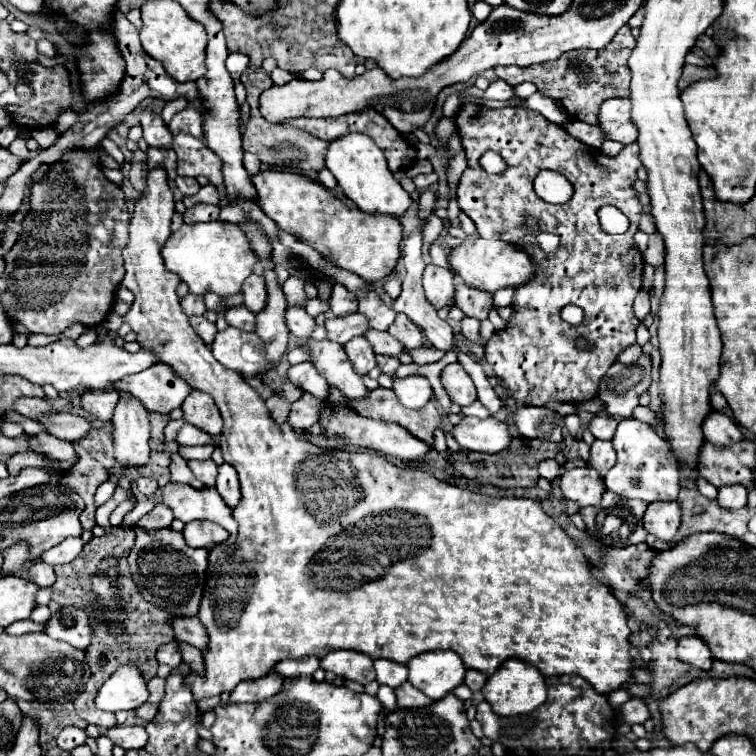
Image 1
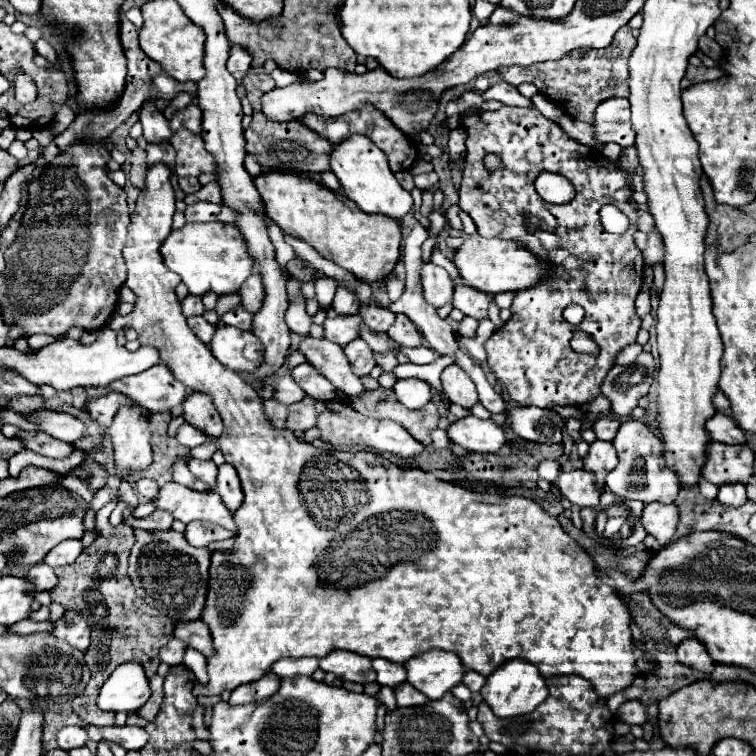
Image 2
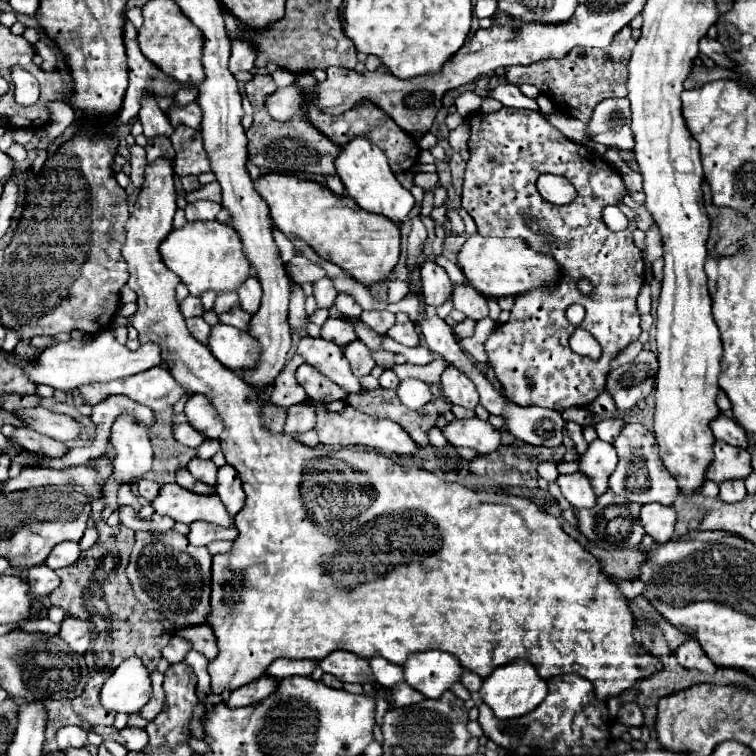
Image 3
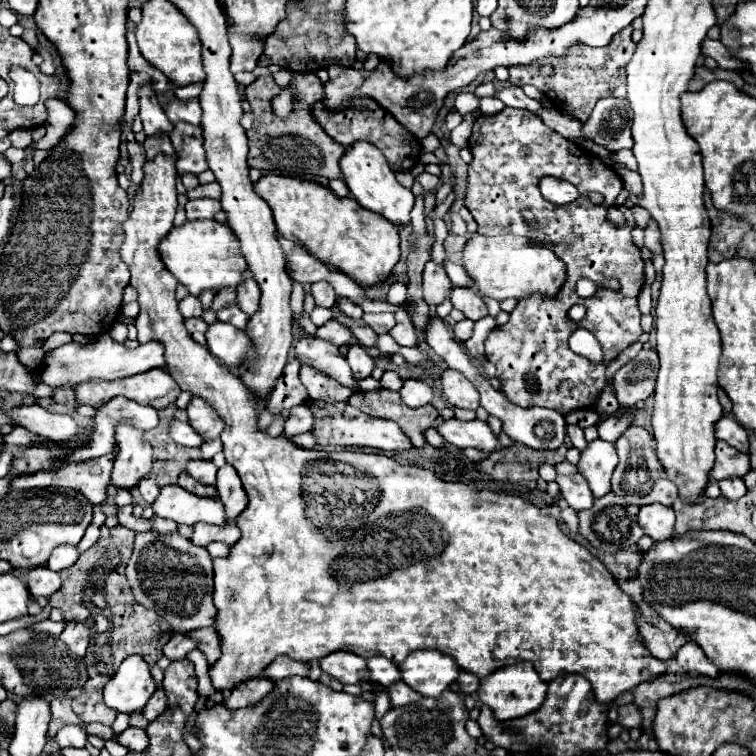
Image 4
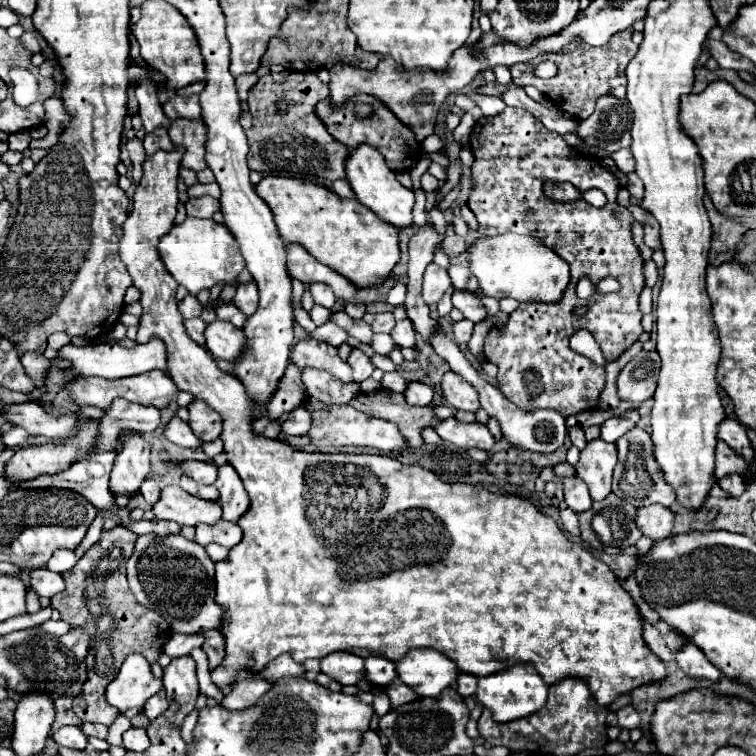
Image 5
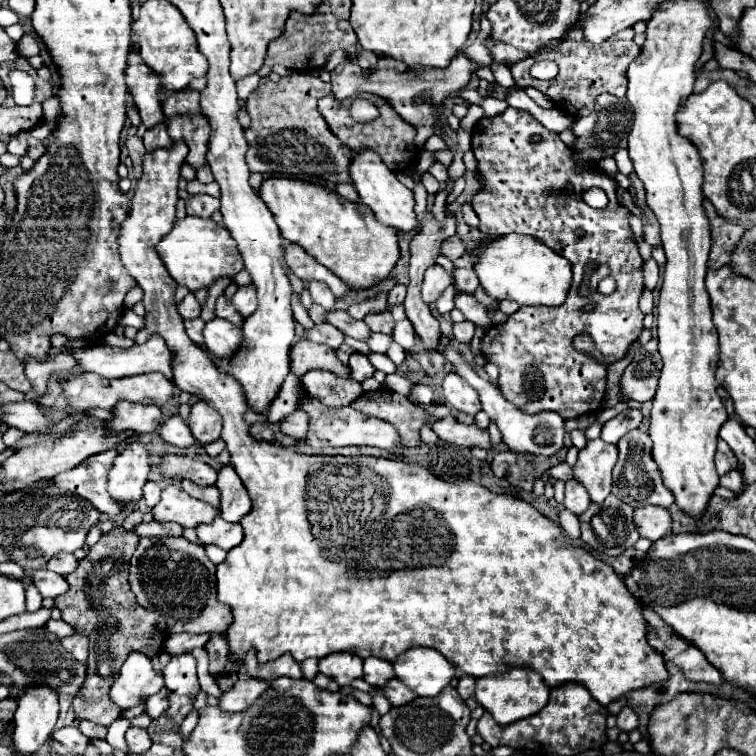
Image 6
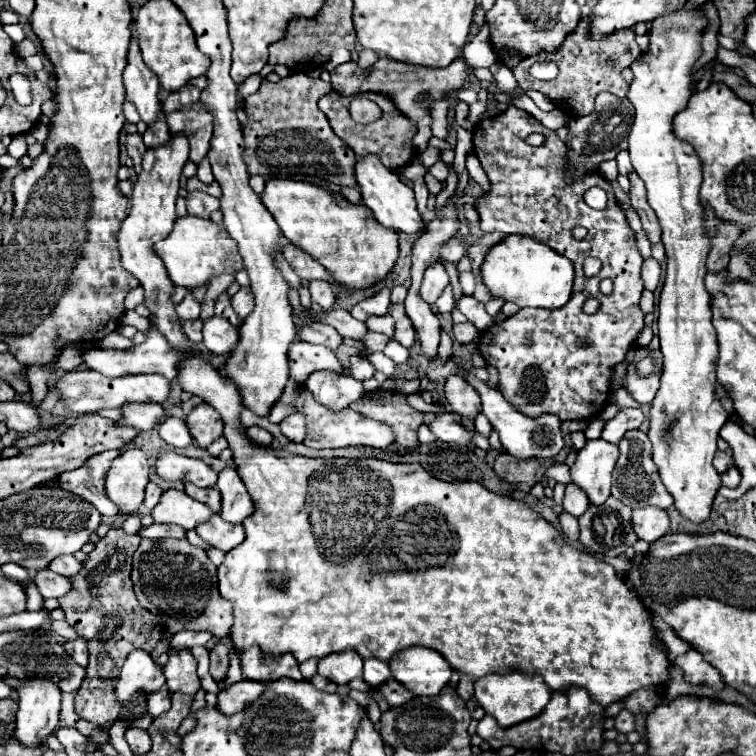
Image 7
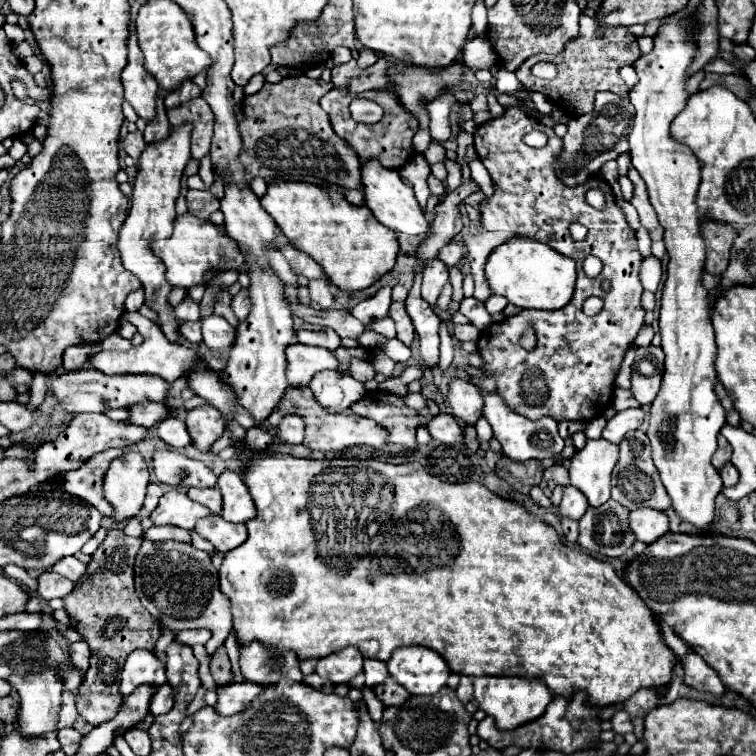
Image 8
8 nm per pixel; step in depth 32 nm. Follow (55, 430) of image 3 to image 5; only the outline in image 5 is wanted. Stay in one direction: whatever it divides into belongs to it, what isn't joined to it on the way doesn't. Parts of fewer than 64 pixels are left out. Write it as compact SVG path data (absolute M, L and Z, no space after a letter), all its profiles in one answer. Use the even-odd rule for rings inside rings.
M38 402L8 406L4 416L12 426L20 426L34 436L46 436L50 440L68 440L68 436L78 432L78 424L72 416L50 414Z

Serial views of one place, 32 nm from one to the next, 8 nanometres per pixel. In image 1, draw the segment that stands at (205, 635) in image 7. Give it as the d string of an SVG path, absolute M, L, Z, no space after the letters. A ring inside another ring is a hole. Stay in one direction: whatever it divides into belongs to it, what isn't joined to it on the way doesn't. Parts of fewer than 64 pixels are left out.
M174 642L164 644L162 648L158 648L158 652L156 652L156 660L158 660L158 664L168 664L170 668L178 668L180 662L182 662L180 652L178 652L178 648L176 648Z

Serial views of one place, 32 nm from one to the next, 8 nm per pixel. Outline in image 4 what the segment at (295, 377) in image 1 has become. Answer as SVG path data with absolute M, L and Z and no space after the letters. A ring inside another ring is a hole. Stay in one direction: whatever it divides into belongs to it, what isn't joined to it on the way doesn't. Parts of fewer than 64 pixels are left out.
M300 366L300 382L304 384L310 400L322 400L322 402L346 402L352 394L350 388L340 386L332 378L328 378L322 372L316 372L314 368Z

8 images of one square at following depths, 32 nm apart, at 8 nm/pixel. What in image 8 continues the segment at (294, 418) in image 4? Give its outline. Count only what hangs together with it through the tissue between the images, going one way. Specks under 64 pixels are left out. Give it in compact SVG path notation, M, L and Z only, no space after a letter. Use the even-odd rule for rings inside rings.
M284 416L278 424L278 438L286 444L300 444L304 440L304 418L302 416Z

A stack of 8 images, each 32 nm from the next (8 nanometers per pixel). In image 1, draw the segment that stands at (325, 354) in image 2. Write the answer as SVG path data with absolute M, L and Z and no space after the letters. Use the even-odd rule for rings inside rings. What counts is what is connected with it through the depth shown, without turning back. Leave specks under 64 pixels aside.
M306 340L304 346L312 354L312 362L316 370L328 380L330 386L336 386L348 400L364 400L368 398L368 388L362 376L352 368L344 348L330 340Z

